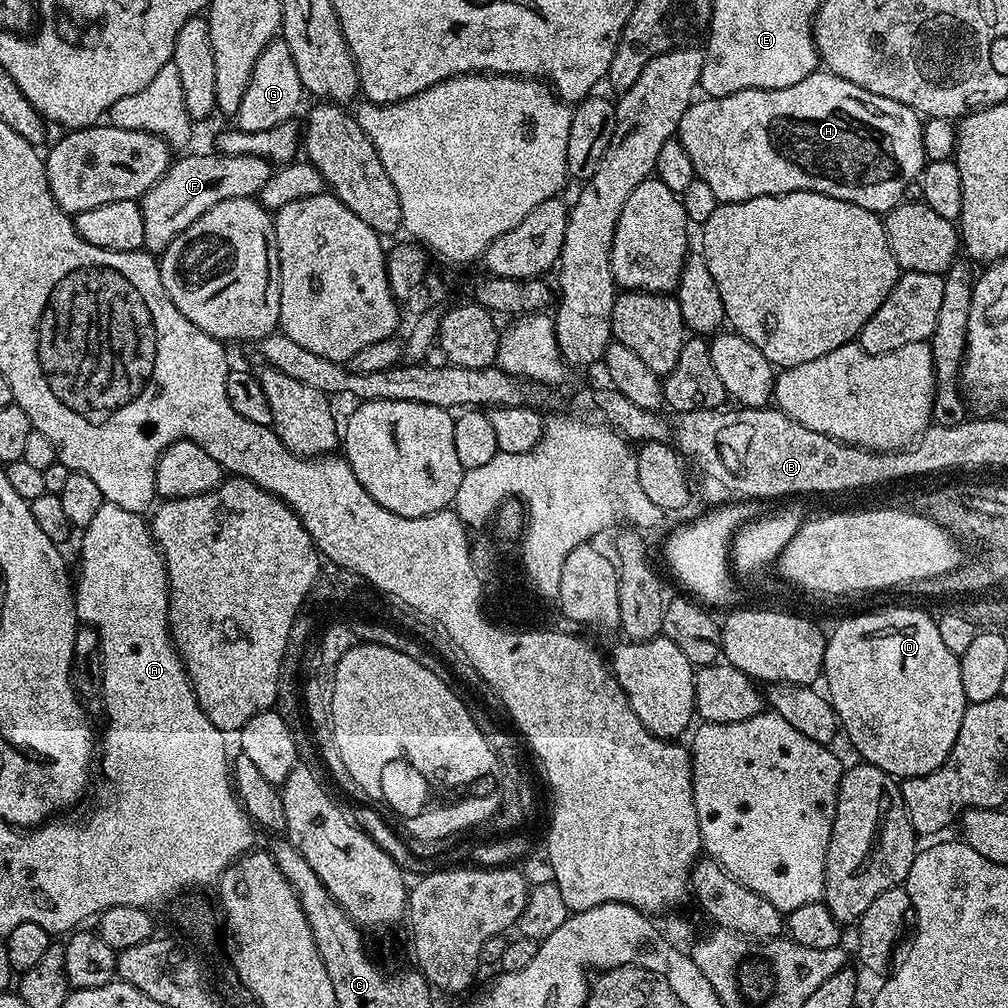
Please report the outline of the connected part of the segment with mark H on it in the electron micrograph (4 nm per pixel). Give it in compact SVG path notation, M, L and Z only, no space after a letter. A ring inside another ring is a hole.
M827 70L811 72L802 82L794 82L794 86L786 86L782 90L738 90L729 96L710 96L697 99L682 114L678 129L678 139L686 154L690 154L697 177L714 190L717 201L722 204L733 204L759 196L781 196L787 192L817 192L830 198L838 198L842 202L854 202L854 206L862 206L866 210L883 214L896 207L904 200L906 186L919 181L924 170L926 155L923 146L922 117L910 106L902 102L894 102L894 98L882 98L882 94L870 94L870 90L862 90L854 82L846 82L846 78L838 78Z

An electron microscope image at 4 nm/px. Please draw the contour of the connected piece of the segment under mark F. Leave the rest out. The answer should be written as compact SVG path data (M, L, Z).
M184 156L173 159L166 174L138 203L142 210L142 222L146 226L144 248L153 254L165 252L174 238L182 234L210 206L230 198L259 197L262 186L270 182L273 165L257 156Z

